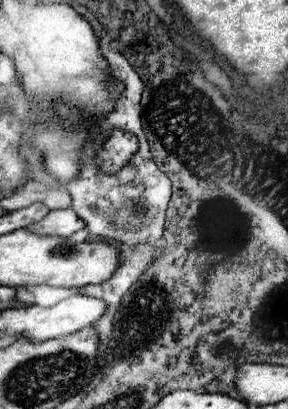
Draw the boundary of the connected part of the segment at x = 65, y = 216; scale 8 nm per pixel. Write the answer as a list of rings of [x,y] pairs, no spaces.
[[[71,208],[65,210],[51,210],[39,224],[31,224],[31,232],[35,234],[47,234],[47,236],[71,236],[77,230],[81,230],[85,222],[75,216]]]

